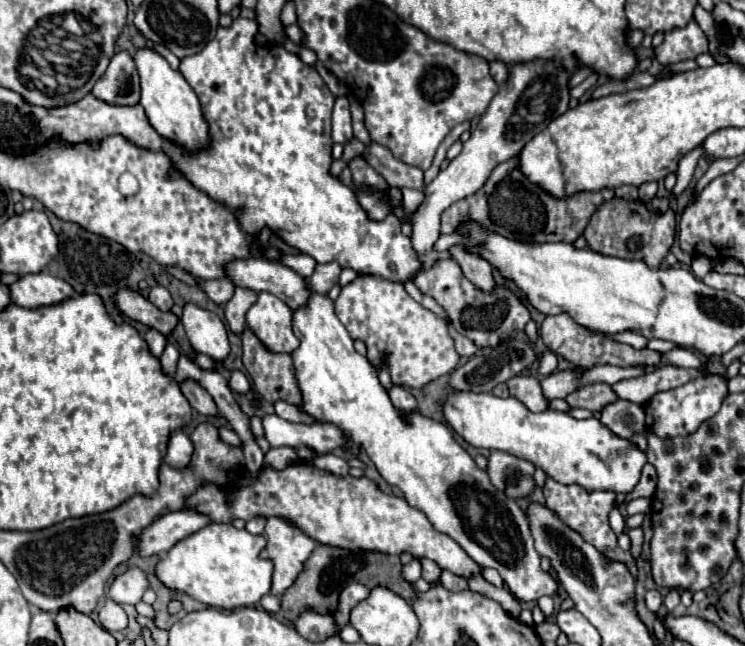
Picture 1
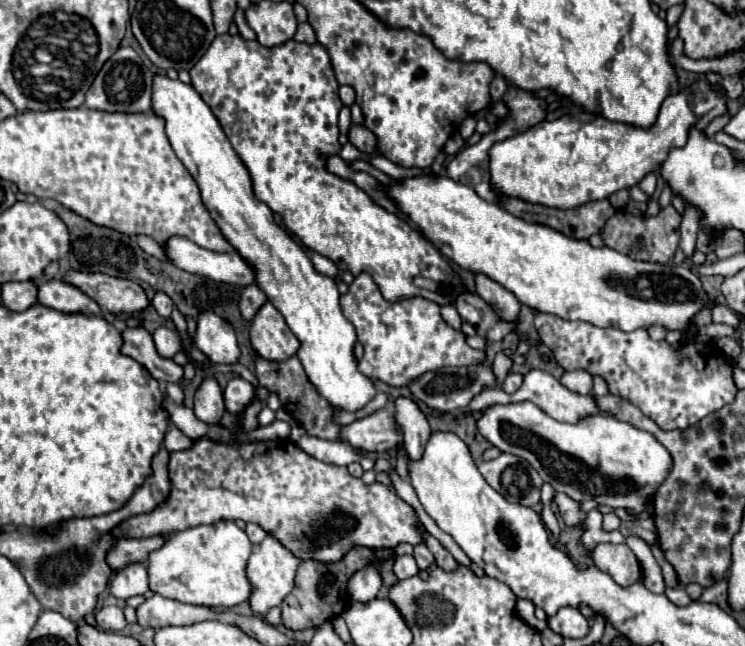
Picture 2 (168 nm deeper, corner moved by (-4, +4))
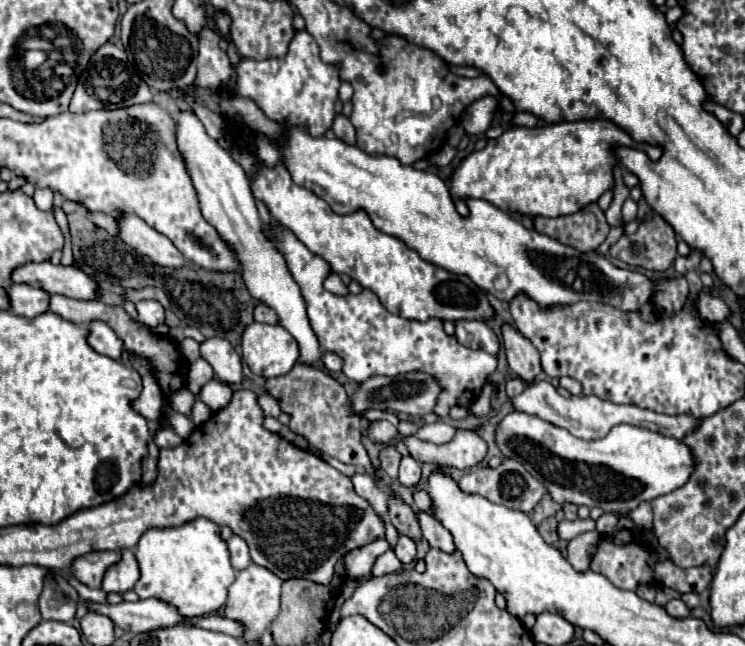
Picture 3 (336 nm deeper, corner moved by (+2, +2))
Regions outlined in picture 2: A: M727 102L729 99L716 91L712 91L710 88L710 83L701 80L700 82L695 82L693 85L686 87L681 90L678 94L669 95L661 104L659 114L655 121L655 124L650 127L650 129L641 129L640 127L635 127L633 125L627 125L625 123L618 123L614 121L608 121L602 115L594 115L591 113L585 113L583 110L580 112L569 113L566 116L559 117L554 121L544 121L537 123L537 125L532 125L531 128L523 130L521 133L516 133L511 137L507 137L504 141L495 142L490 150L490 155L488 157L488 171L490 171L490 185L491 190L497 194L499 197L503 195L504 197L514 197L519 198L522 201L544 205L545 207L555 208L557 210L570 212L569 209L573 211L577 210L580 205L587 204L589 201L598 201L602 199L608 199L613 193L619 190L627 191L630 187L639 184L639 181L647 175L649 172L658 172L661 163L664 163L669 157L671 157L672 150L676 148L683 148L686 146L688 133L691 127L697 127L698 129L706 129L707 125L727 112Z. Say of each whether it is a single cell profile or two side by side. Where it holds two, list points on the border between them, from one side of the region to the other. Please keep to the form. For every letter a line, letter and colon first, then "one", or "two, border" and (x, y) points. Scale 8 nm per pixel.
A: one

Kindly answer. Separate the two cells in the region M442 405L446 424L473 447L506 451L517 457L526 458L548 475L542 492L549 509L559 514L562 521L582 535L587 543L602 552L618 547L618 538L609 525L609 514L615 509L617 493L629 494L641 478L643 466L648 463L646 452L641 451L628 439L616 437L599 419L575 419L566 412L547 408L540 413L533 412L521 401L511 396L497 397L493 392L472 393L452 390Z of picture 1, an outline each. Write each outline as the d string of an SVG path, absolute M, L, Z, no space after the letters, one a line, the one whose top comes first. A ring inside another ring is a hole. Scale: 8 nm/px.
M452 390L442 405L446 424L473 447L506 451L517 457L526 458L545 474L565 485L577 484L590 491L614 490L618 494L629 494L641 478L643 466L648 463L646 452L641 451L628 439L616 437L599 419L575 419L566 412L547 408L540 413L533 412L521 401L511 396L497 397L493 392L472 393Z
M547 476L542 488L545 503L549 509L559 514L562 521L582 535L587 543L602 552L618 547L618 538L609 525L609 514L615 509L617 492L614 490L590 491L577 484L565 485Z

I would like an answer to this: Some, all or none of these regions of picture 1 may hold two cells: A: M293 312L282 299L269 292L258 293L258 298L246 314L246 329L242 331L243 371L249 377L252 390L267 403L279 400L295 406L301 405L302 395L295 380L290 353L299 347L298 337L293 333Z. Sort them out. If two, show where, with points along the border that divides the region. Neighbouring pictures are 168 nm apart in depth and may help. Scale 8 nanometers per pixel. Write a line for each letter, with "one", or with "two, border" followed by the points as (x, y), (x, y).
A: two, border (246, 327), (271, 350), (281, 353), (287, 352), (289, 354)

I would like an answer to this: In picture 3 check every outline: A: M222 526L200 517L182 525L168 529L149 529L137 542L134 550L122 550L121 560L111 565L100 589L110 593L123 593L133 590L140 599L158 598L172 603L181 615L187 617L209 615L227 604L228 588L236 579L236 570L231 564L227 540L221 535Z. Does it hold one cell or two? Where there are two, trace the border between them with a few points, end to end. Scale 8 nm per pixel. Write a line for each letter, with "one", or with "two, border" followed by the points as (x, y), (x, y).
A: two, border (134, 550), (139, 577), (134, 583), (133, 589)

